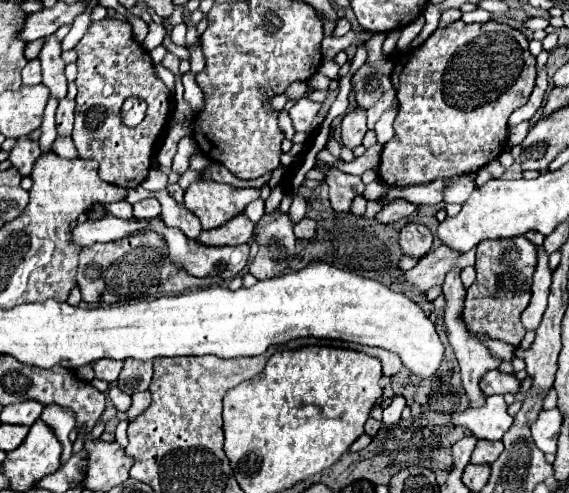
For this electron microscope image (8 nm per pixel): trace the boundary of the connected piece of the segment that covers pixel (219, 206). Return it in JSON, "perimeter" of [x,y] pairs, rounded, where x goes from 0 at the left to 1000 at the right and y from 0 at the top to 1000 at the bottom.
{"perimeter":[[[348,365],[327,385],[323,418],[351,442],[355,467],[373,467],[425,434],[429,422],[453,402],[457,381],[415,381],[373,365]]]}

